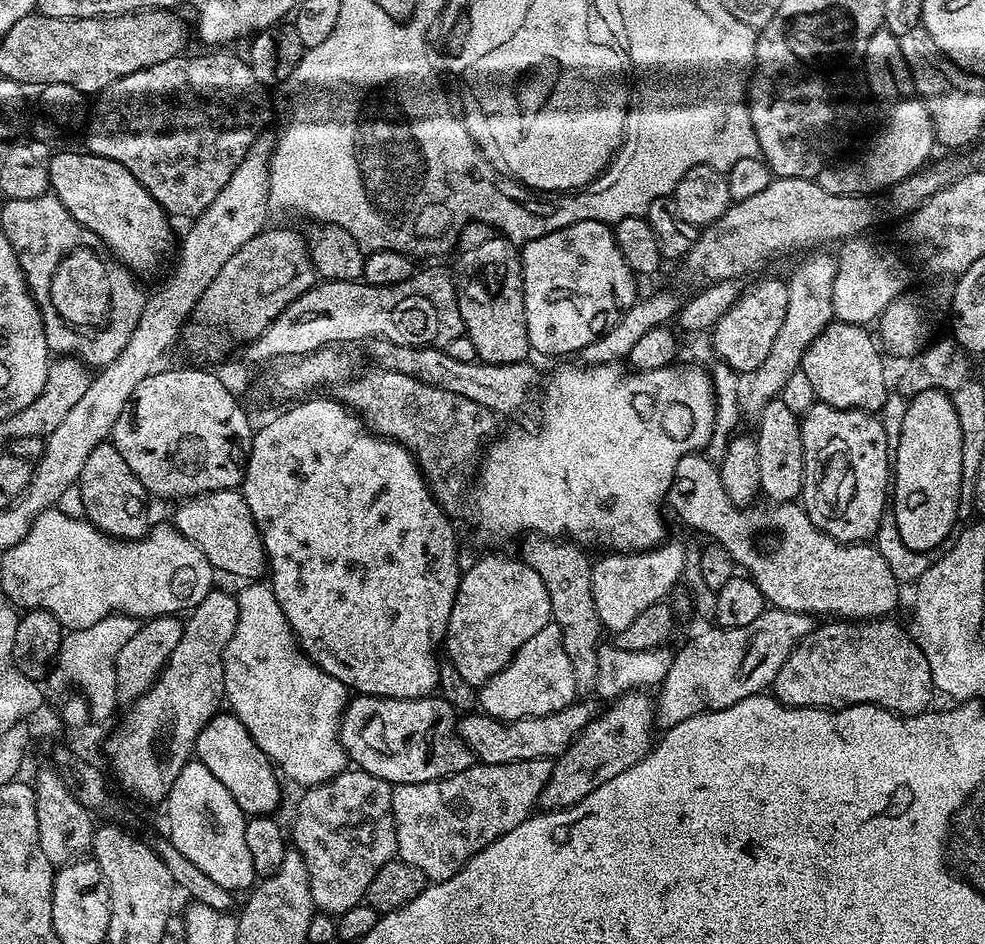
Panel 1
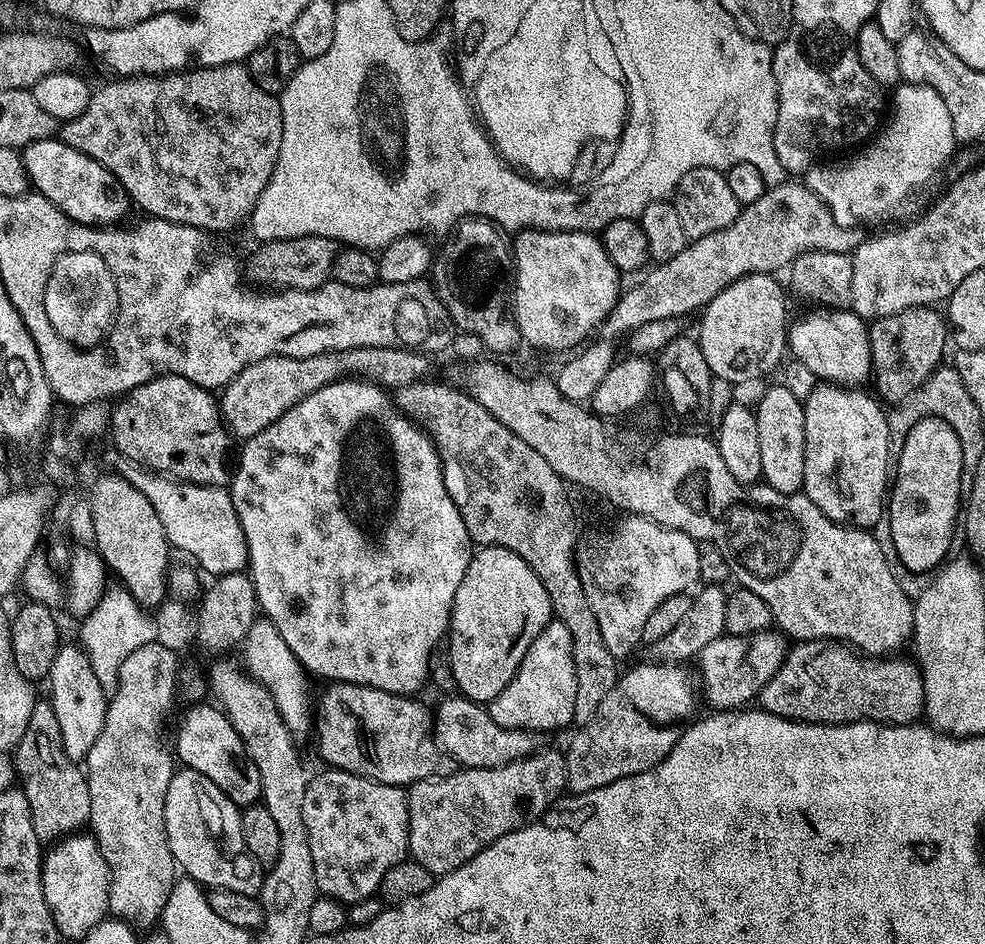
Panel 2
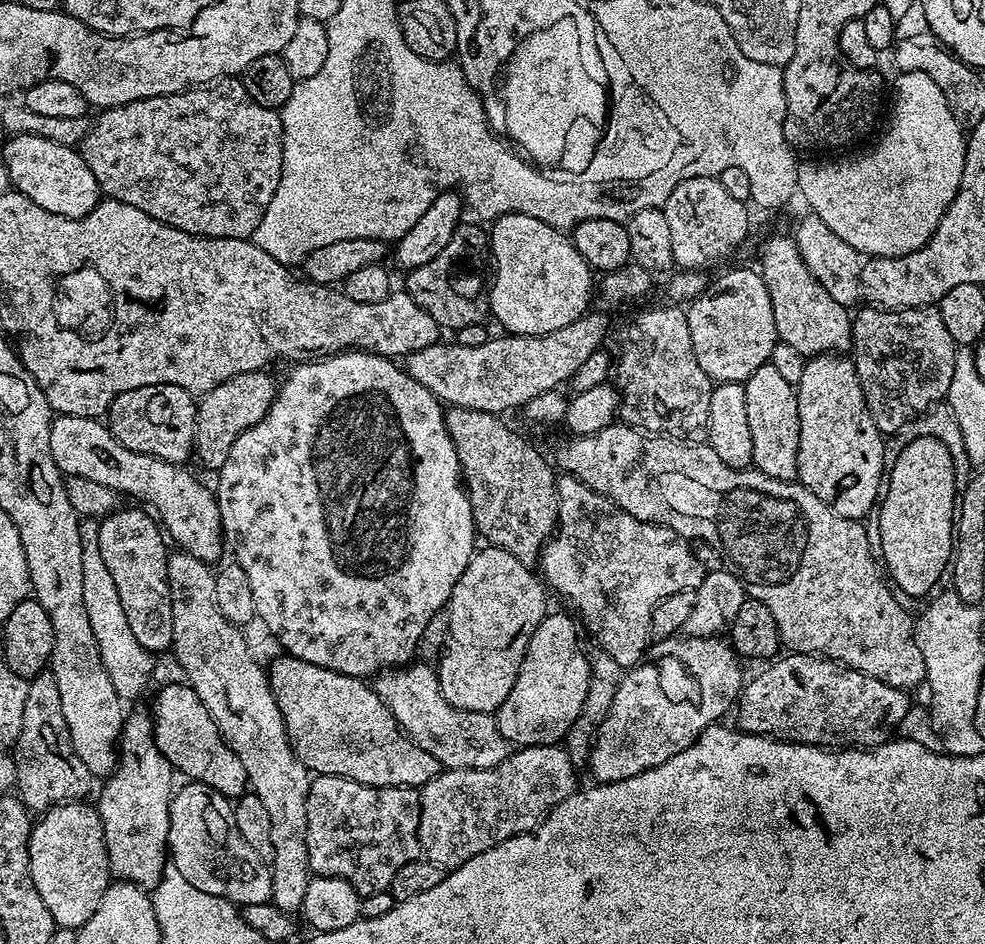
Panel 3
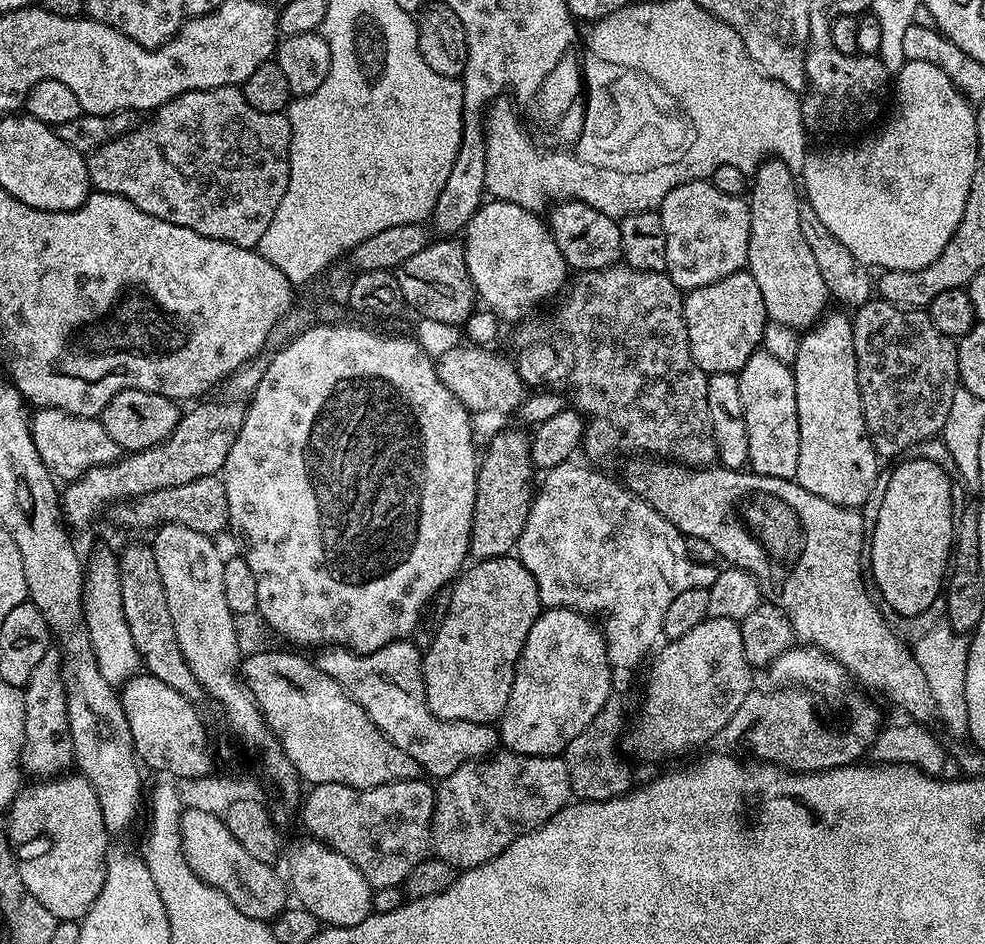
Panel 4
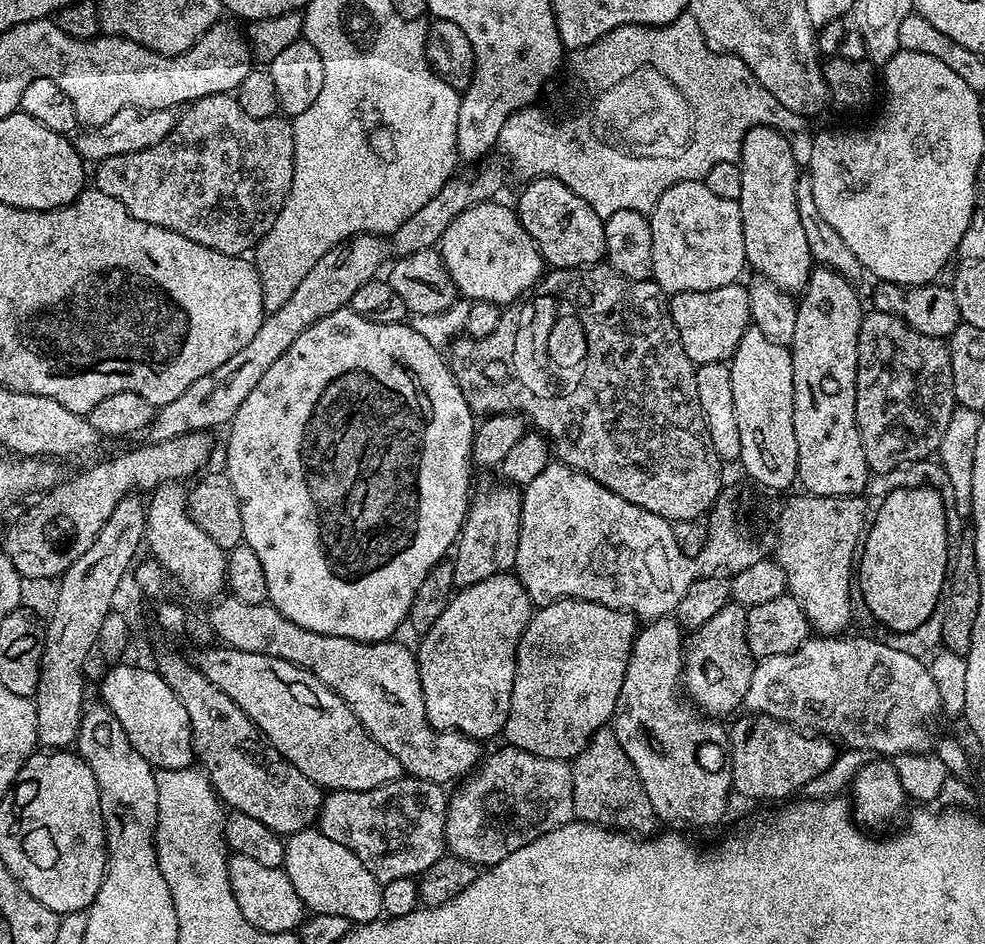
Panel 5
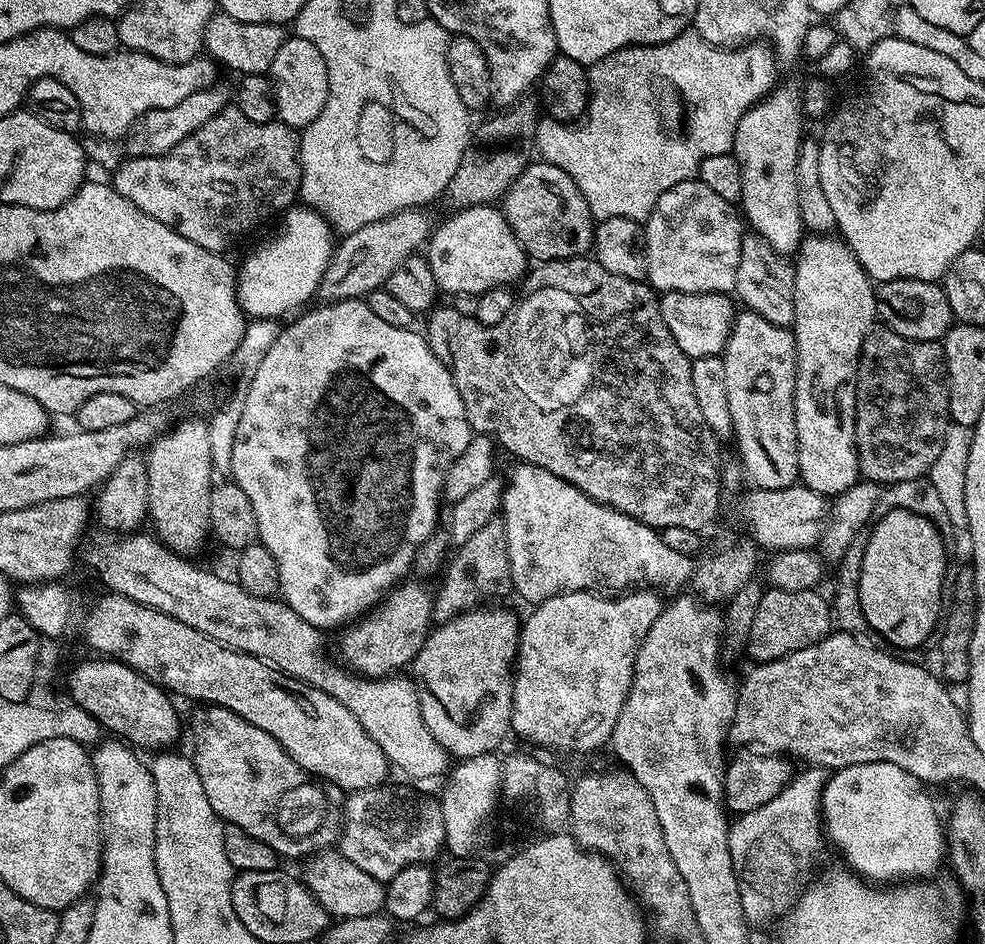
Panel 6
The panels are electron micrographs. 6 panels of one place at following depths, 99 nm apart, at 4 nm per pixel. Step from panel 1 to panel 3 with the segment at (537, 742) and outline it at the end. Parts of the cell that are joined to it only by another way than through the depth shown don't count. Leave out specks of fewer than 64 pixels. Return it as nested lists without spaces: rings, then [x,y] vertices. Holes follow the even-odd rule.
[[[419,662],[385,670],[375,677],[376,692],[386,702],[390,714],[400,724],[400,730],[426,754],[434,754],[445,769],[493,768],[508,757],[510,745],[498,730],[495,715],[471,712],[450,706],[440,689],[440,678],[435,667]]]

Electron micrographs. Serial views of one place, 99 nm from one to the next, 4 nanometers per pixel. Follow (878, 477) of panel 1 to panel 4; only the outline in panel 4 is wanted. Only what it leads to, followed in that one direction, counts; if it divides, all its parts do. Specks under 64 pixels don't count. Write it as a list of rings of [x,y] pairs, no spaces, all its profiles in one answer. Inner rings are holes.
[[[831,312],[821,316],[800,336],[796,361],[790,365],[796,387],[800,431],[798,470],[794,479],[803,488],[810,490],[810,494],[826,498],[826,502],[834,502],[843,508],[859,509],[864,506],[860,504],[866,503],[868,495],[876,488],[876,475],[880,472],[881,461],[876,455],[876,448],[864,421],[851,319],[840,312]]]

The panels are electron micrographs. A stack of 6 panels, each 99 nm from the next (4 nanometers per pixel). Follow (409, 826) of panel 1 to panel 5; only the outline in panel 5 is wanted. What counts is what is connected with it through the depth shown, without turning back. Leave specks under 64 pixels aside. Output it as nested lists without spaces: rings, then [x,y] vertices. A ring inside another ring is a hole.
[[[503,746],[497,752],[492,752],[483,757],[482,763],[459,785],[460,789],[456,793],[448,796],[448,813],[446,814],[446,826],[444,827],[444,842],[447,851],[451,855],[462,858],[466,862],[477,866],[491,866],[502,862],[502,858],[506,858],[506,854],[514,854],[514,850],[518,850],[523,844],[534,842],[538,837],[544,836],[550,830],[561,828],[564,824],[573,823],[576,811],[574,810],[574,782],[572,781],[572,765],[566,760],[555,760],[554,758],[542,758],[530,754],[521,748],[513,748],[511,746]]]

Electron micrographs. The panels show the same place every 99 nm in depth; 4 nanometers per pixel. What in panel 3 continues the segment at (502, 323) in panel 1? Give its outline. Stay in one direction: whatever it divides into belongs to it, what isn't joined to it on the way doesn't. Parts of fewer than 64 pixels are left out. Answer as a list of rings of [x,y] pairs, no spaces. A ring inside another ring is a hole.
[[[461,222],[454,230],[454,238],[450,238],[450,243],[431,262],[426,262],[426,266],[418,266],[407,273],[406,291],[408,296],[414,298],[414,302],[418,302],[418,306],[422,306],[422,310],[426,310],[426,314],[430,314],[430,318],[434,318],[434,322],[438,322],[441,329],[455,330],[471,324],[484,324],[490,316],[488,302],[490,268],[489,265],[488,268],[484,265],[484,256],[486,260],[489,252],[489,233],[485,229],[483,232],[476,224]]]

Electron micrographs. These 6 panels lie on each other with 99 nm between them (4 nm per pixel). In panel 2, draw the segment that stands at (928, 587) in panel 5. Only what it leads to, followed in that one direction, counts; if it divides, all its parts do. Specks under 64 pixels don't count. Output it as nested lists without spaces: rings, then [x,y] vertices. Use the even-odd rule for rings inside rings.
[[[934,416],[924,417],[924,418],[922,418],[921,421],[918,421],[915,426],[913,426],[913,428],[910,430],[910,432],[908,434],[906,434],[904,444],[901,446],[900,457],[898,458],[897,464],[894,467],[894,479],[891,481],[891,484],[890,484],[890,495],[887,497],[887,500],[886,500],[886,524],[887,524],[887,520],[888,520],[888,532],[890,535],[892,535],[892,548],[893,549],[891,548],[891,551],[894,553],[894,556],[895,556],[894,551],[896,551],[896,556],[898,559],[900,559],[901,565],[899,564],[899,567],[901,569],[903,569],[902,567],[904,567],[904,568],[909,568],[909,570],[912,572],[928,572],[929,571],[928,573],[931,573],[933,570],[939,569],[941,567],[941,565],[943,565],[945,563],[945,561],[947,561],[949,559],[950,553],[948,553],[948,551],[950,551],[952,548],[952,535],[954,535],[955,532],[957,535],[958,517],[961,515],[961,512],[962,512],[962,501],[961,501],[960,494],[959,494],[959,480],[962,478],[962,470],[963,470],[962,445],[959,442],[958,434],[956,434],[954,432],[954,430],[951,429],[950,425],[948,425],[947,422],[945,422],[944,420],[940,420],[938,417],[934,417]]]

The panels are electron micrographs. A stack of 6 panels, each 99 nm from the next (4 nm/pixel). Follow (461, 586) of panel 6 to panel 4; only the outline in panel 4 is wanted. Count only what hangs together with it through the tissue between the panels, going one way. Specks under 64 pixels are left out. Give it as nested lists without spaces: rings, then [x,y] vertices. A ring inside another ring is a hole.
[[[527,431],[524,432],[500,432],[488,444],[488,449],[483,449],[482,455],[478,460],[478,471],[476,473],[476,482],[481,489],[484,488],[488,492],[493,492],[496,497],[493,500],[481,499],[476,505],[474,514],[472,515],[472,527],[477,533],[484,532],[470,544],[470,552],[477,561],[489,560],[490,558],[498,558],[499,556],[507,556],[519,545],[520,535],[526,526],[528,512],[532,509],[532,497],[534,495],[534,484],[528,479],[534,473],[534,465],[532,462],[532,442]]]

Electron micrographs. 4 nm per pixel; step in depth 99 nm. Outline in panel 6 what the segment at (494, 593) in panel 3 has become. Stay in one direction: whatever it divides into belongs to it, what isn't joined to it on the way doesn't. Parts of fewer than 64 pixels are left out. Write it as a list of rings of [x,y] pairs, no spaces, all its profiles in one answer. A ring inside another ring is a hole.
[[[496,606],[471,608],[461,616],[446,621],[445,624],[436,624],[429,631],[422,650],[418,650],[410,665],[426,730],[430,730],[432,737],[444,747],[449,757],[460,760],[487,752],[495,753],[498,749],[496,747],[510,736],[512,678],[516,648],[520,644],[522,620],[508,608],[492,607]]]

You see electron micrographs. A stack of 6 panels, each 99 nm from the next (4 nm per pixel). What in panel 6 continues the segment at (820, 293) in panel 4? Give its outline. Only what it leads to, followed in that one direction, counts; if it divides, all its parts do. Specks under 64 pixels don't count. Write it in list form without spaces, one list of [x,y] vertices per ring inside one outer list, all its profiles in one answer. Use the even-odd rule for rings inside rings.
[[[782,84],[774,87],[753,108],[746,110],[746,114],[742,114],[742,122],[738,122],[738,130],[734,134],[732,152],[742,170],[742,198],[738,204],[747,227],[755,235],[766,238],[775,252],[792,254],[800,247],[800,242],[806,235],[802,214],[798,210],[798,182],[794,182],[794,170],[798,166],[798,150],[802,139],[802,116],[798,111],[802,104],[802,92],[792,84]]]

